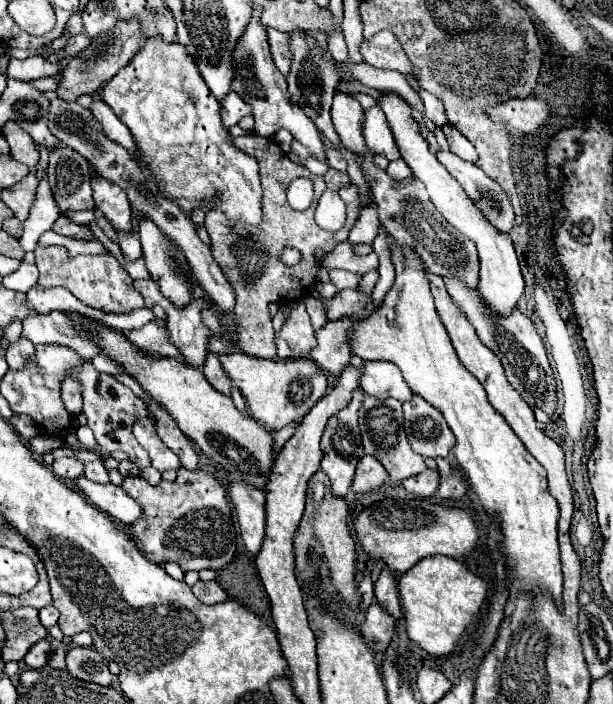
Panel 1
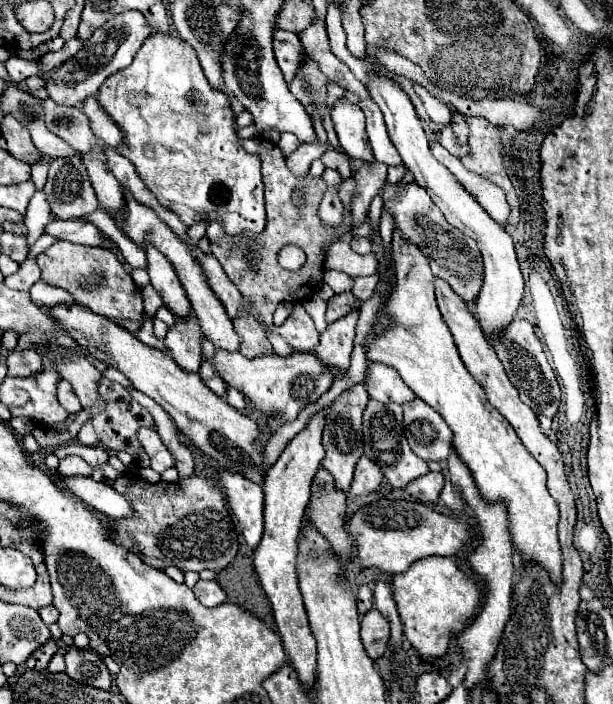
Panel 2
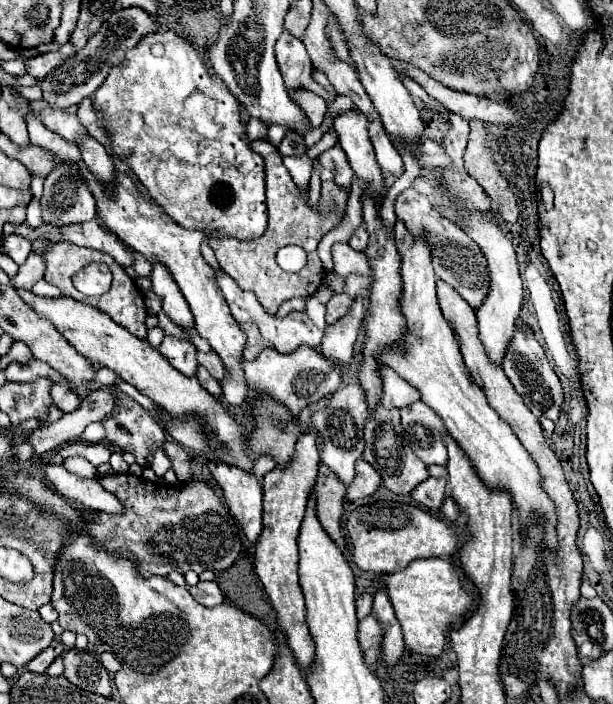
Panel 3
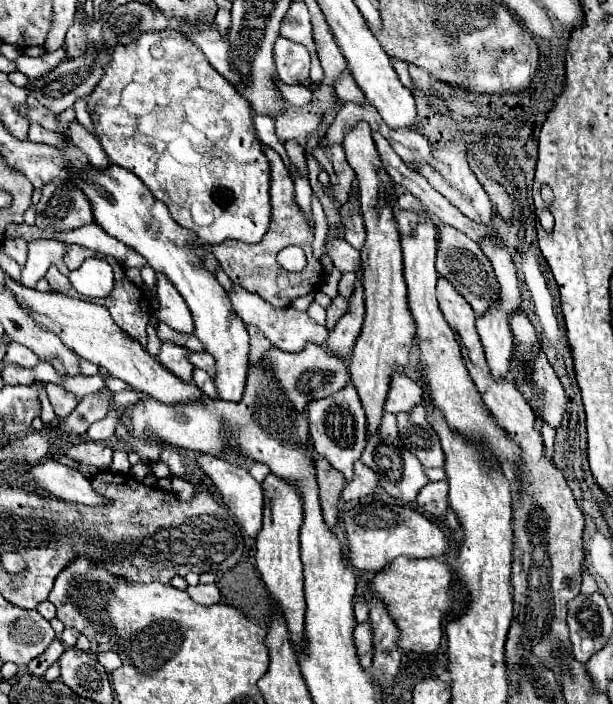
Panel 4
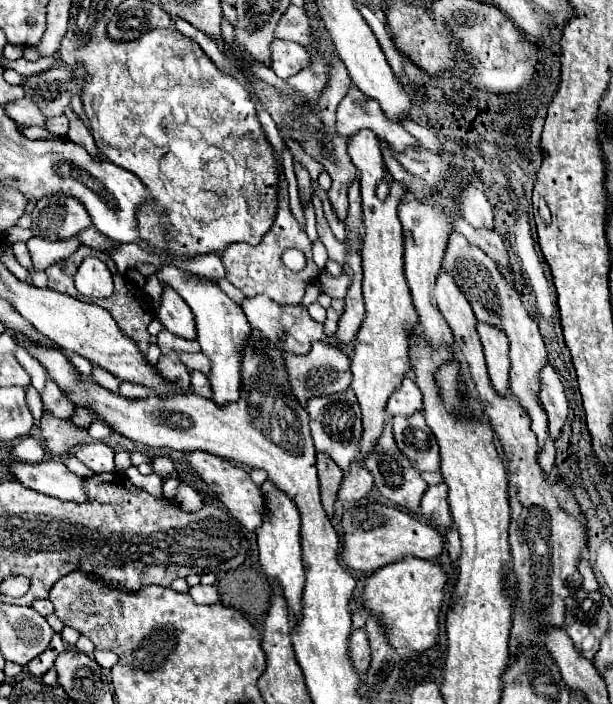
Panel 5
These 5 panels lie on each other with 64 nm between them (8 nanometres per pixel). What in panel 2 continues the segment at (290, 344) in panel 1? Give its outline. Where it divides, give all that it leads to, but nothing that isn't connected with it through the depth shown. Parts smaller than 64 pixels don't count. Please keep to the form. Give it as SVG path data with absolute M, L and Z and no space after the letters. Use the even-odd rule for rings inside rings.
M298 304L292 314L280 326L268 328L268 340L274 346L274 352L280 356L288 356L294 352L314 352L318 346L320 332L316 330L308 312Z

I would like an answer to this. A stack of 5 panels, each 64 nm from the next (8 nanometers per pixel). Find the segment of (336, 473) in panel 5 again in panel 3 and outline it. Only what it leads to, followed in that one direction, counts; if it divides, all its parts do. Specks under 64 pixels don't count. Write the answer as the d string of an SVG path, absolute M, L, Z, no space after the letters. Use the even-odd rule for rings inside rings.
M320 462L320 468L318 468L314 494L316 494L316 512L318 512L318 518L320 518L320 524L334 538L334 542L340 544L342 542L340 518L342 518L342 512L344 512L342 504L344 504L346 486L322 462Z

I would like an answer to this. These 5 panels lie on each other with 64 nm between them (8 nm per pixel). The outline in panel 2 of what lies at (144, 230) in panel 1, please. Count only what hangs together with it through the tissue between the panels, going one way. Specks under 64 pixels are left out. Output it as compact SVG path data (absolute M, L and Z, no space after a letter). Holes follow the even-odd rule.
M146 246L146 256L148 256L148 274L150 274L150 284L154 290L162 296L164 306L178 318L188 318L190 316L190 302L184 294L184 288L178 284L180 280L176 278L176 272L172 270L172 264L154 248Z

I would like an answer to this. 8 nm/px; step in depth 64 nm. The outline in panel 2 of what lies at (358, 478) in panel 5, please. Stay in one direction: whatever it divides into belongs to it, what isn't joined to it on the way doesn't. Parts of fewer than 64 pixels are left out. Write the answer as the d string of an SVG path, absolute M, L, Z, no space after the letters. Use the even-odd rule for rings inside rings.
M360 458L356 462L356 470L354 470L354 480L352 480L352 486L348 490L348 496L364 496L364 494L370 494L374 492L380 482L382 482L382 472L380 472L380 466L376 466L370 458Z

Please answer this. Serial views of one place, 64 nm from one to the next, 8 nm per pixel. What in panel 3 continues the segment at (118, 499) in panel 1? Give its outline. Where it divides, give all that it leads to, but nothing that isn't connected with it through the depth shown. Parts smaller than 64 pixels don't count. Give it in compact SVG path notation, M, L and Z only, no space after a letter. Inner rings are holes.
M46 464L42 468L44 480L64 498L80 502L84 508L100 510L100 512L120 512L122 504L114 498L114 494L106 494L96 478L82 478L78 474L72 474L64 470L64 466Z

